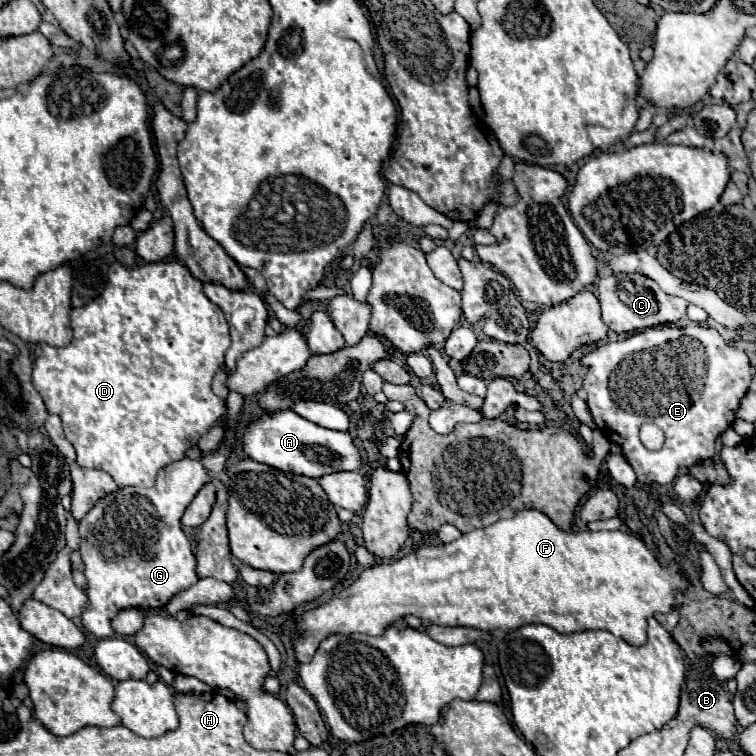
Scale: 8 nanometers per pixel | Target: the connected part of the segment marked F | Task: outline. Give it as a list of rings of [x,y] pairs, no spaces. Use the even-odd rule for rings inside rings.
[[[522,510],[518,512],[514,518],[510,520],[498,520],[496,524],[490,524],[486,528],[478,528],[472,530],[468,534],[462,534],[458,540],[450,542],[450,544],[438,544],[438,546],[422,546],[420,550],[416,550],[416,554],[408,554],[396,562],[388,562],[388,564],[374,564],[372,568],[366,568],[358,580],[354,584],[350,584],[348,588],[344,588],[340,594],[336,594],[334,598],[330,598],[326,604],[306,612],[300,620],[298,620],[298,630],[304,630],[306,634],[294,640],[294,652],[296,658],[300,662],[310,662],[318,644],[322,642],[322,638],[326,638],[332,632],[342,632],[342,634],[352,634],[352,632],[364,632],[370,636],[380,636],[384,632],[384,628],[392,622],[396,622],[398,618],[406,616],[406,614],[416,614],[418,618],[422,618],[422,622],[434,622],[434,624],[444,624],[444,626],[472,626],[484,632],[492,632],[492,630],[516,630],[524,624],[546,624],[550,628],[554,628],[560,634],[572,634],[572,632],[582,632],[582,630],[608,630],[614,636],[620,636],[622,640],[626,640],[628,644],[640,646],[644,644],[644,630],[646,630],[646,620],[650,616],[654,616],[656,612],[668,612],[672,606],[676,606],[676,594],[682,592],[688,586],[688,582],[680,576],[678,566],[670,564],[668,568],[664,568],[654,556],[652,552],[644,546],[644,542],[638,536],[632,536],[631,533],[621,532],[620,530],[600,530],[600,532],[586,532],[586,534],[566,534],[562,532],[544,512],[540,510]]]

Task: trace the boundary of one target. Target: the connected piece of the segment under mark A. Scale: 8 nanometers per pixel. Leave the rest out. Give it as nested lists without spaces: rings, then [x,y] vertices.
[[[276,410],[272,414],[264,414],[264,418],[252,420],[242,434],[242,450],[256,462],[310,478],[320,478],[340,470],[358,470],[362,466],[360,452],[348,432],[322,428],[292,410]]]

